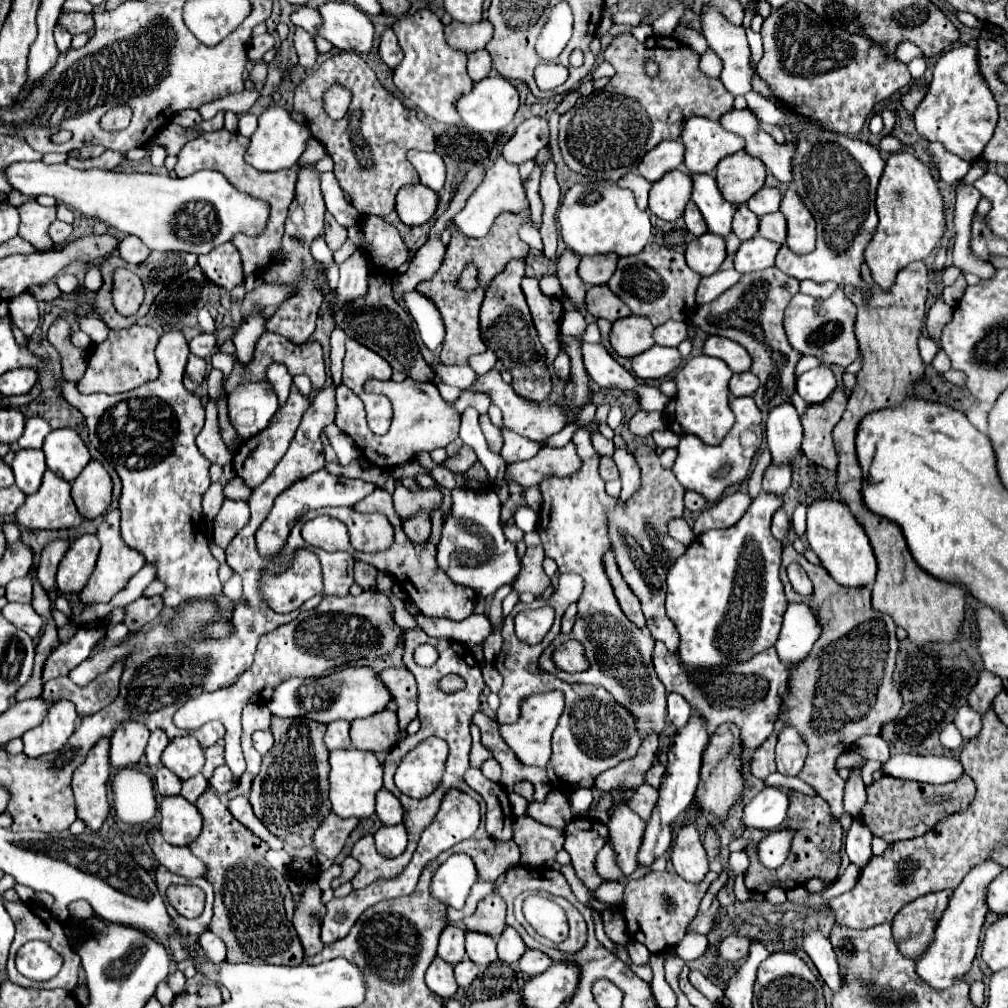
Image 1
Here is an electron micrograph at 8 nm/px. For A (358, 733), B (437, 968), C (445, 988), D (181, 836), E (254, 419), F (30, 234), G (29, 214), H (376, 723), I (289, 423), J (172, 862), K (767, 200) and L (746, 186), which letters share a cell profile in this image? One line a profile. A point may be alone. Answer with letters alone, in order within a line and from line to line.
A H
B C
D
E
F G
I
J
K
L

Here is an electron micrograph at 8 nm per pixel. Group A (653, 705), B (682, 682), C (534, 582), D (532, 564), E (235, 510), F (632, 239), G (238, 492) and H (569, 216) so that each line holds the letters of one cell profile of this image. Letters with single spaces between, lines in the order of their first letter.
A
B
C D
E
F H
G

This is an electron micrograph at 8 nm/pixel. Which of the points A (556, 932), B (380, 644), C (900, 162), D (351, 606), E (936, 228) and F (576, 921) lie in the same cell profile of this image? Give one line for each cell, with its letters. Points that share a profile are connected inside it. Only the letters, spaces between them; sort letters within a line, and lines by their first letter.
A
B D
C E
F

